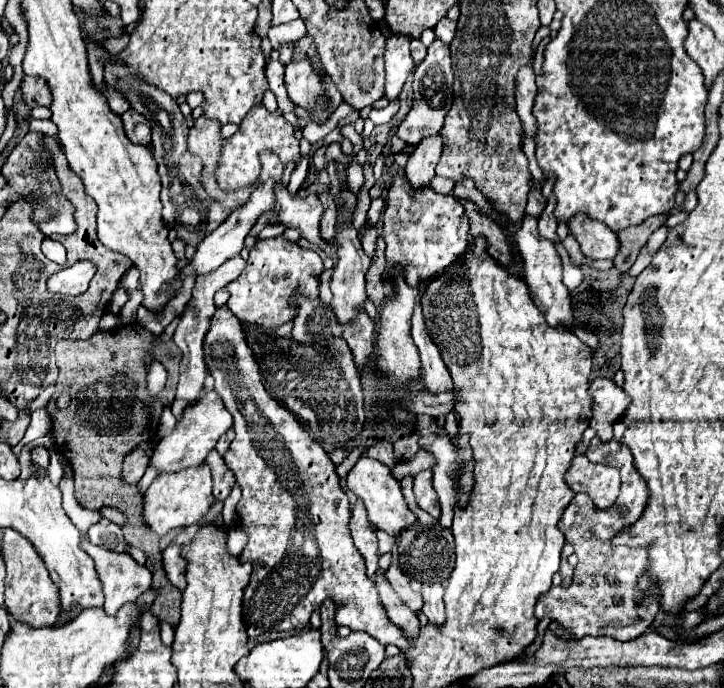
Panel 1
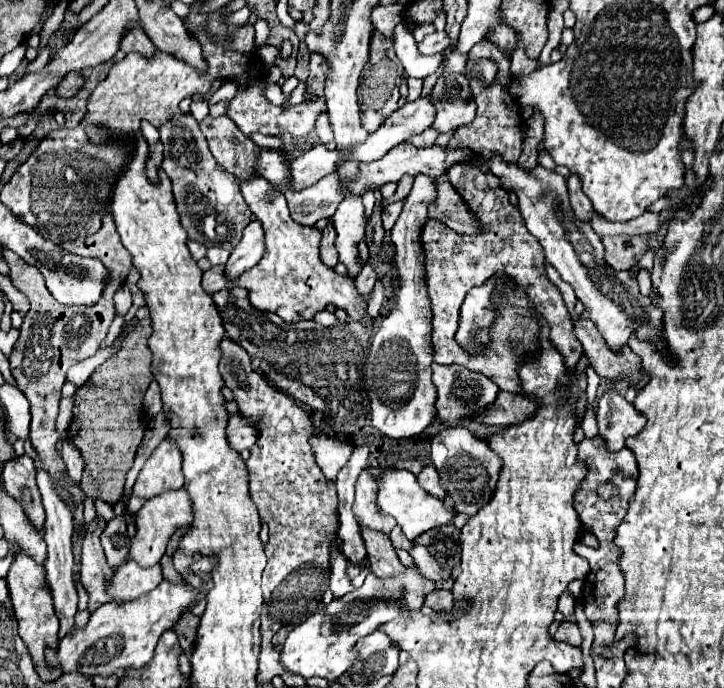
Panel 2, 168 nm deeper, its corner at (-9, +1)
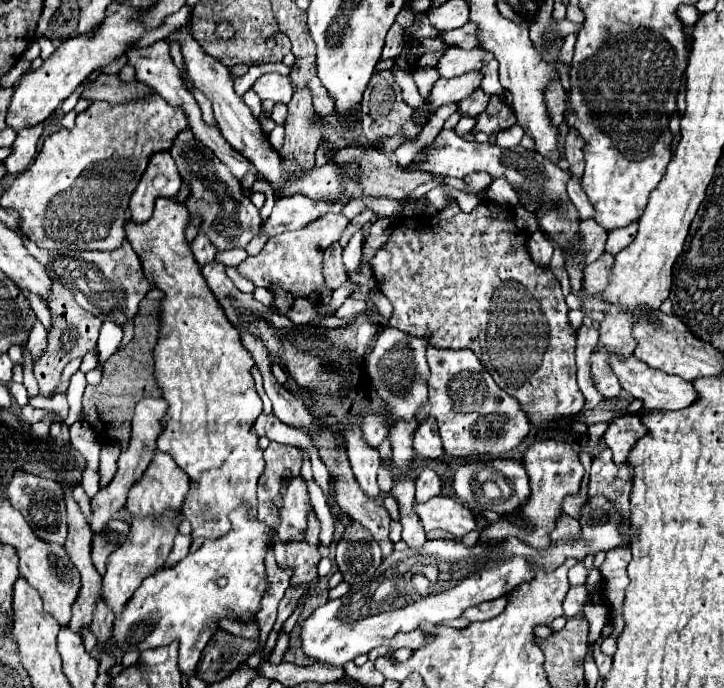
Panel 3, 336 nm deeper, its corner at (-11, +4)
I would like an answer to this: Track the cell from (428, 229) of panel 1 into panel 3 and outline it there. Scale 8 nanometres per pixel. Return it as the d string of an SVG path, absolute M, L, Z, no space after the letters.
M347 299L344 304L336 311L335 316L344 318L348 321L353 320L359 314L367 311L367 303L364 301Z

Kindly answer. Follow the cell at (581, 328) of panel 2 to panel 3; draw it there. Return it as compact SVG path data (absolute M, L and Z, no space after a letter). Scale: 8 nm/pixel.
M616 358L616 362L612 362L612 370L616 370L620 386L630 392L632 398L642 400L646 410L682 410L692 406L698 398L692 382L686 382L680 376L670 376L660 370L654 370L636 358L628 358L628 362L620 362L620 358Z

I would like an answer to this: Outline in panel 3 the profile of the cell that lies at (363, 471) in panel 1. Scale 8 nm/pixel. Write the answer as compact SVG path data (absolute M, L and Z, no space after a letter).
M438 496L428 500L426 504L416 504L414 510L420 516L426 532L440 528L460 538L470 530L476 530L476 518L470 508L450 496Z

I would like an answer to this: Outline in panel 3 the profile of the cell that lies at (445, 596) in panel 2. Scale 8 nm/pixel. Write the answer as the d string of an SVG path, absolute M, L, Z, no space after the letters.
M496 598L492 602L484 602L480 606L474 606L474 608L468 608L462 616L468 618L470 622L482 622L482 620L490 620L490 618L496 618L498 614L502 614L502 610L506 608L508 604L508 598Z

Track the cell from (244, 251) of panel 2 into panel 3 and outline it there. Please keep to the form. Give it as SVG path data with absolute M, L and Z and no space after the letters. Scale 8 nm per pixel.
M292 194L276 200L276 206L272 210L272 216L262 224L262 232L276 236L286 230L300 230L308 222L314 222L316 218L332 212L340 214L344 204L348 204L350 198L346 194L340 194L338 200L312 200L304 194Z

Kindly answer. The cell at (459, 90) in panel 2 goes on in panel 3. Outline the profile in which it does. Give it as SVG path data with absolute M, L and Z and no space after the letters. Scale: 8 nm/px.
M474 90L472 96L464 98L464 102L458 104L458 106L460 106L458 110L460 110L460 114L464 114L464 116L478 116L480 112L486 110L488 100L490 100L488 94L484 94L482 90Z

